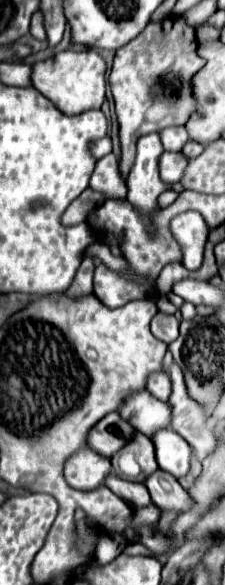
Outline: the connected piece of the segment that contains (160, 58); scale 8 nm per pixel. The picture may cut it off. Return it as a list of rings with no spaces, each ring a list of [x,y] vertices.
[[[166,17],[160,23],[150,23],[136,39],[132,39],[132,43],[116,51],[108,81],[112,87],[118,119],[122,149],[118,171],[122,179],[128,179],[132,169],[138,137],[166,127],[184,125],[192,115],[194,99],[190,91],[190,79],[198,69],[204,67],[204,59],[196,55],[196,47],[196,29],[186,25],[182,17]]]

